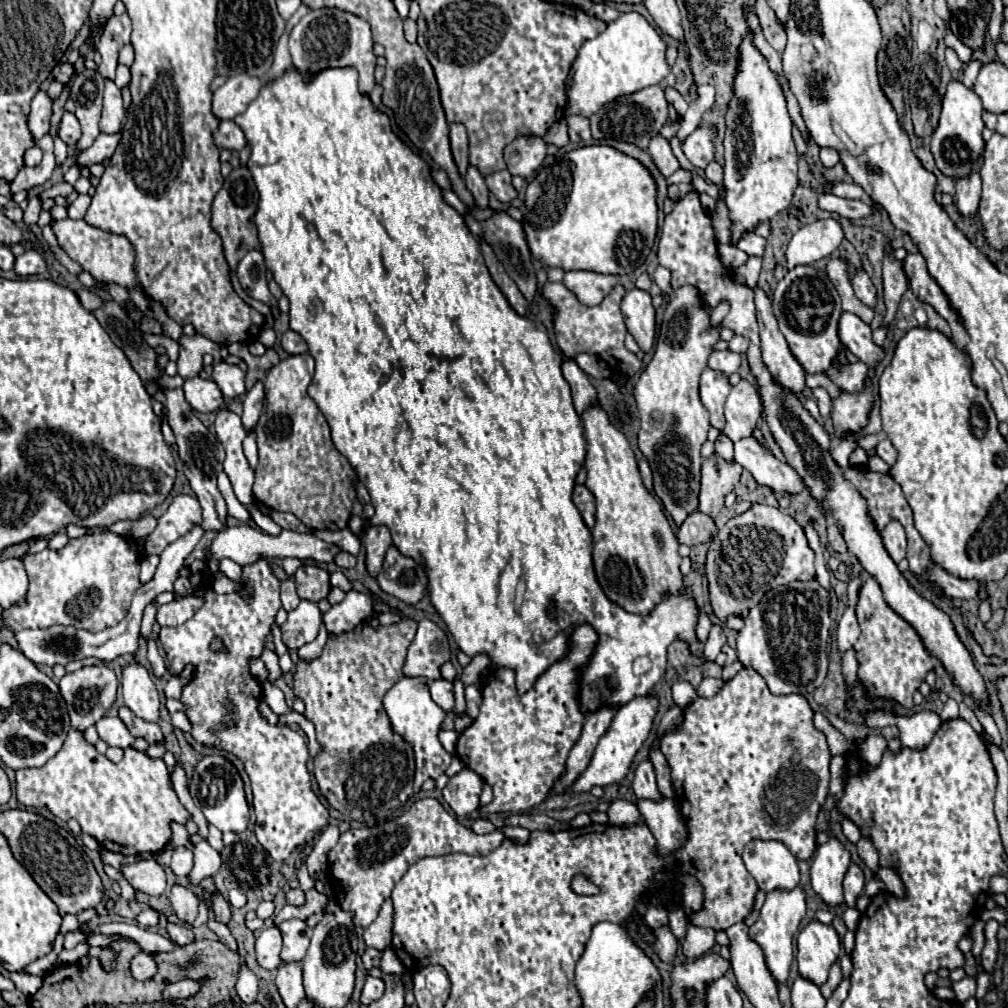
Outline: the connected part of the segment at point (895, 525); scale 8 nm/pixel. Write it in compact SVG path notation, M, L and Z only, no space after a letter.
M897 520L889 522L885 526L885 530L881 532L881 538L883 538L883 546L889 552L889 556L893 558L893 562L899 564L905 558L905 548L907 548L903 526Z

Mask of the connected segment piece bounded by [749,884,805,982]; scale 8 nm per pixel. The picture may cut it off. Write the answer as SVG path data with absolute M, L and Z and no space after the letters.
M799 884L793 890L775 888L767 894L767 900L761 908L761 916L749 930L749 936L763 948L767 968L777 982L785 982L789 976L789 966L793 960L793 934L799 930L803 916L805 916L805 890L803 890L803 886Z

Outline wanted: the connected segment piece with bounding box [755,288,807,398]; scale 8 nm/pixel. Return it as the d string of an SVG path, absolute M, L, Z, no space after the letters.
M755 288L755 304L757 304L757 322L759 322L759 332L761 332L763 364L769 368L777 384L781 384L785 390L801 398L803 390L807 388L805 370L795 360L783 334L777 328L777 320L771 312L771 300L759 288Z

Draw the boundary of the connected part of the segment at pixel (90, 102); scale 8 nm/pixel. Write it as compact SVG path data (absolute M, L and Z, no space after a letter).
M85 70L71 88L71 100L75 102L77 110L75 116L81 122L83 136L77 142L77 150L83 152L85 148L93 146L93 140L101 134L99 120L101 120L101 98L103 92L99 88L99 74L95 70Z

